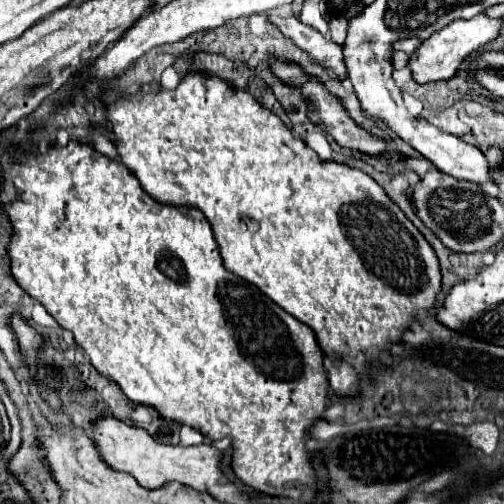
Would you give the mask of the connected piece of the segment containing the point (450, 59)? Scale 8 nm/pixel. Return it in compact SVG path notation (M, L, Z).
M479 14L479 16L471 18L471 20L455 20L447 28L435 32L427 40L423 40L421 46L417 48L417 52L409 58L407 68L411 70L413 80L417 84L427 84L427 82L437 82L437 80L449 80L451 76L455 76L459 64L467 56L471 56L481 46L485 46L485 44L489 44L491 40L497 38L501 24L503 22L499 18L487 18L485 14Z

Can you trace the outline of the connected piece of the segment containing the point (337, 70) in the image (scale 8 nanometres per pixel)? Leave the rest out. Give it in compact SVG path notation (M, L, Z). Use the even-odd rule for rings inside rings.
M269 16L269 20L275 22L275 26L279 26L279 30L287 38L291 38L299 48L309 52L325 70L331 70L337 80L347 78L347 66L343 60L343 46L323 38L315 28L305 26L297 16L291 16L291 18Z

